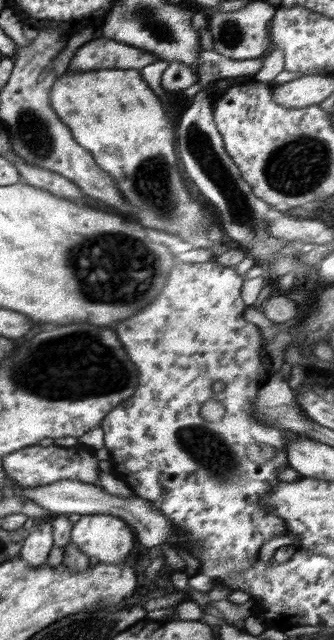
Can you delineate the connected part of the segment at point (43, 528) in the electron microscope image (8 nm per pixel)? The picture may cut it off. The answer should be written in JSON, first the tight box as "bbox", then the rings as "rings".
{"bbox":[19,515,54,568],"rings":[[[49,515],[49,520],[38,524],[37,526],[33,526],[28,536],[24,539],[21,551],[19,552],[19,557],[28,564],[28,566],[32,566],[32,568],[36,568],[36,566],[42,566],[42,564],[47,562],[47,558],[49,556],[50,550],[54,548],[54,540],[52,539],[52,522],[54,521],[54,516],[52,520],[52,515]]]}

